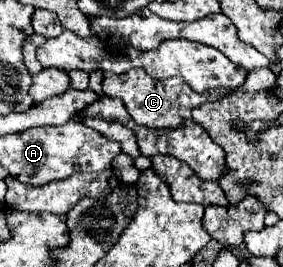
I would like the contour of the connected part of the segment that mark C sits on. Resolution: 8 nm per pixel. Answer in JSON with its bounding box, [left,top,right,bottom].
[101,68,225,128]

